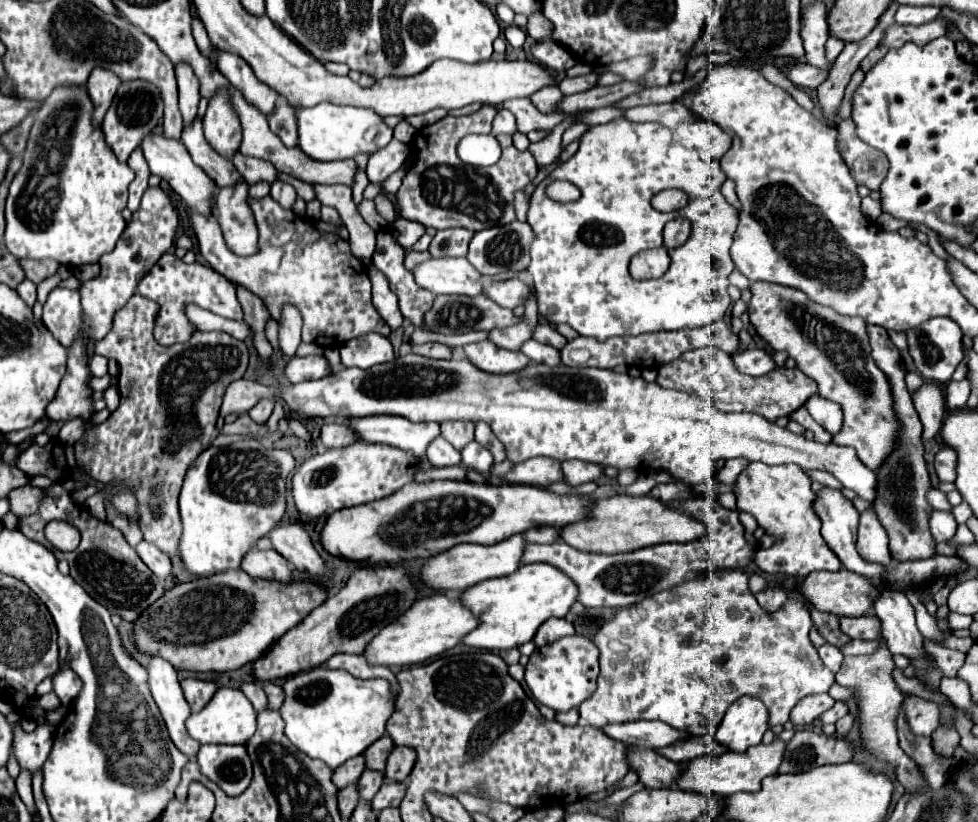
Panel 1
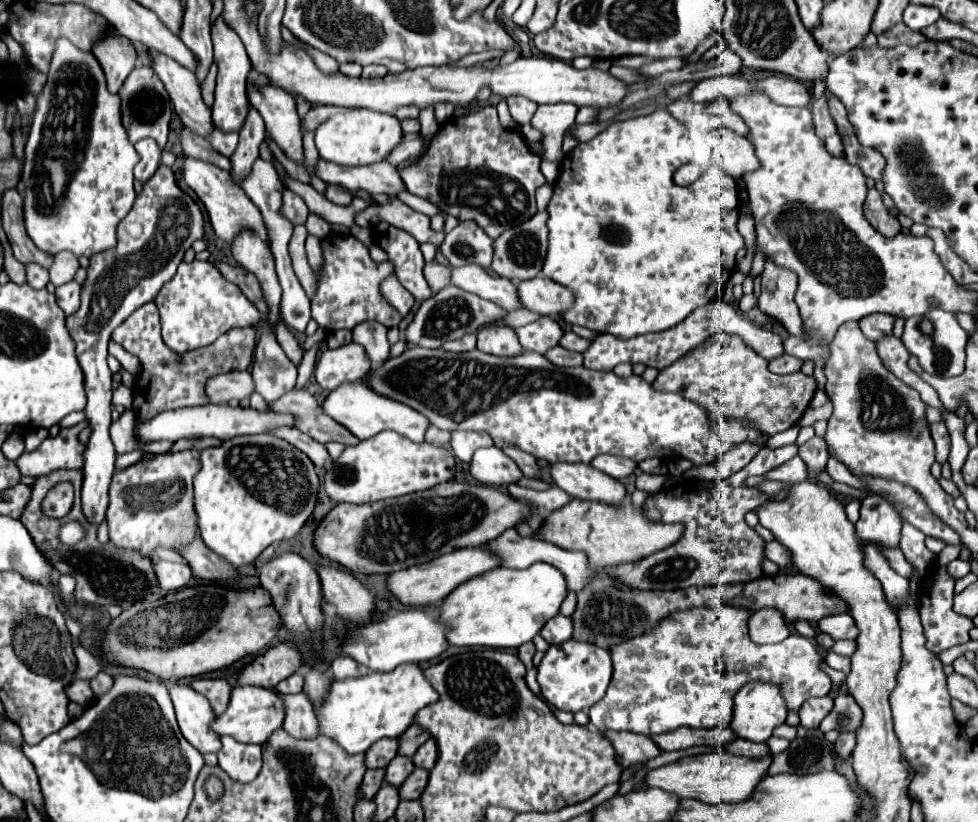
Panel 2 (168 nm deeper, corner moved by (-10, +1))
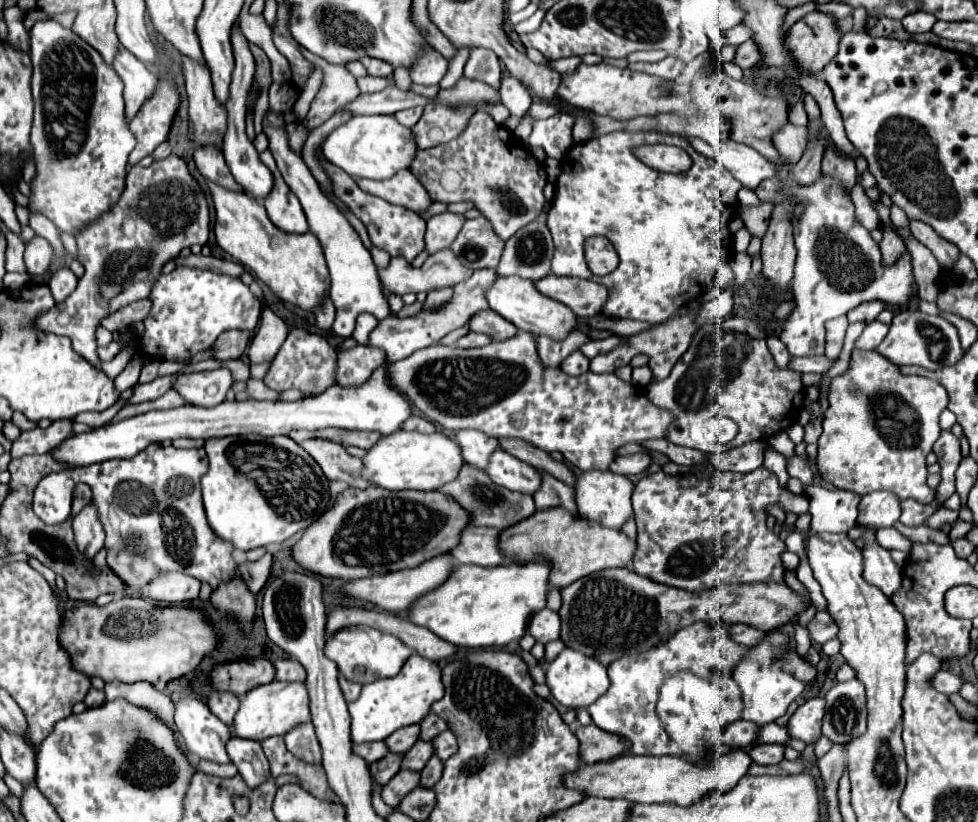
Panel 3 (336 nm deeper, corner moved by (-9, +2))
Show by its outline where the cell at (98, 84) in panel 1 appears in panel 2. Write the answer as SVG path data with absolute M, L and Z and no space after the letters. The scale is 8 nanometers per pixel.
M108 35L104 43L96 43L92 53L106 73L108 91L118 93L124 85L124 79L130 75L138 61L136 51L132 51L132 43L122 35Z

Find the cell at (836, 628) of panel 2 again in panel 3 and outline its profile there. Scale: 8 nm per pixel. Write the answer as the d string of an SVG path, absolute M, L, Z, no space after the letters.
M825 610L815 614L815 618L807 624L807 630L811 640L817 644L825 644L827 640L835 638L835 622L831 622L831 616Z

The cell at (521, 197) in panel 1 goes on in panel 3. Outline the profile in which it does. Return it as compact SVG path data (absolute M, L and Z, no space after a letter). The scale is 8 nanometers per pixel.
M547 157L544 162L545 171L547 174L547 181L555 183L561 174L560 163L554 158Z

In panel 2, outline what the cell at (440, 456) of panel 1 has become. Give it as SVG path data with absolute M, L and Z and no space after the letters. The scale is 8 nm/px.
M432 425L432 427L428 429L426 441L428 441L430 445L436 445L436 447L448 447L448 443L450 443L450 431L442 431L442 429L438 429L438 427Z

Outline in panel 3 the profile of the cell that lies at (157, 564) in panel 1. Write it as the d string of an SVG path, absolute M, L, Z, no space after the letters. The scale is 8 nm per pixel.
M161 574L155 582L151 582L143 596L151 598L155 602L161 602L165 606L175 606L181 602L191 602L199 596L201 582L185 576L185 574Z

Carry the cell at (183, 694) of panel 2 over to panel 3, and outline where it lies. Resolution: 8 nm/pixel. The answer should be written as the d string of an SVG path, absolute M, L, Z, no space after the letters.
M195 698L179 700L175 710L175 722L191 754L217 764L231 762L225 752L225 744L231 738L231 730L215 714L211 714L207 704Z

